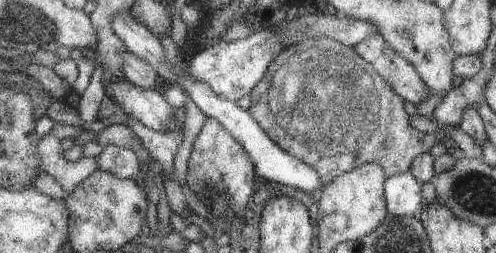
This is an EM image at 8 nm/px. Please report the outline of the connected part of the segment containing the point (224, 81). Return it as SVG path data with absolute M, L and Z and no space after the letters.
M273 25L267 30L254 32L248 38L236 40L232 43L219 42L211 48L204 49L197 54L192 62L185 66L187 74L205 82L215 96L220 96L223 100L237 102L239 98L245 96L255 88L257 82L268 72L268 67L272 64L273 58L286 48L283 38L279 38L279 28Z

